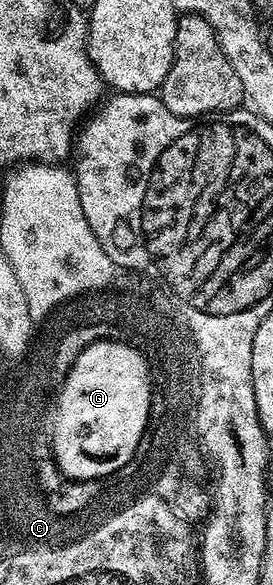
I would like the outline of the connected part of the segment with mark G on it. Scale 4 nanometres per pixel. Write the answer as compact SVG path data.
M99 340L96 344L90 344L84 352L79 353L79 357L72 364L72 368L67 372L62 383L58 385L59 393L55 396L55 413L49 419L50 429L50 450L53 457L53 464L56 464L64 472L68 481L97 480L103 476L111 475L121 466L125 466L137 450L138 443L143 439L144 433L148 431L147 420L151 416L151 394L153 391L153 377L149 371L149 361L147 357L132 343L122 340Z

